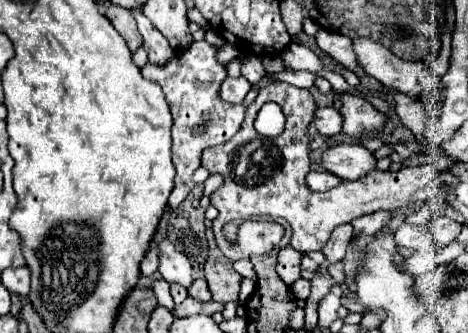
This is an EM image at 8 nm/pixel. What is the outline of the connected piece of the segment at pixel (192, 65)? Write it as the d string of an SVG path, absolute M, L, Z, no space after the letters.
M202 40L202 42L192 42L188 50L176 50L174 56L164 66L146 64L142 68L144 78L160 84L174 118L172 162L176 166L176 178L174 178L172 194L168 198L168 204L172 208L178 208L178 204L194 188L190 176L200 166L200 152L208 146L218 146L228 142L240 130L240 124L244 120L244 104L228 104L220 98L220 82L224 82L228 74L226 74L226 66L218 62L216 54L218 48Z

